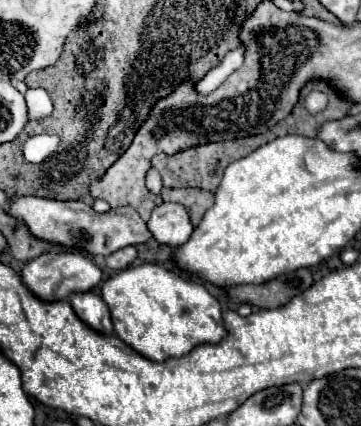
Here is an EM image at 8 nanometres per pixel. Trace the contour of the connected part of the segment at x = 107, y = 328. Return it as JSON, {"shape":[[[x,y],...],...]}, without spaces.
{"shape":[[[90,291],[74,293],[70,297],[70,305],[76,311],[76,315],[82,319],[82,323],[92,327],[100,335],[112,335],[114,333],[112,321],[110,321],[110,311],[108,311],[108,307],[100,295],[90,293]]]}

